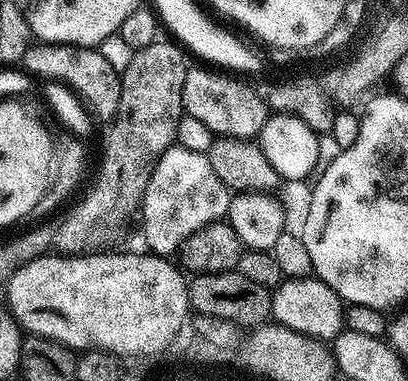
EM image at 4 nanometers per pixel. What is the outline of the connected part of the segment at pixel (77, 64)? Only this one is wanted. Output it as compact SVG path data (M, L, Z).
M43 41L33 42L26 49L22 60L22 67L29 76L41 75L41 80L64 83L70 87L77 98L83 94L83 99L89 99L85 106L92 105L97 111L109 119L115 119L118 113L118 105L120 104L120 76L121 72L114 69L114 65L110 65L110 61L106 61L106 57L102 57L102 53L96 47L75 47L69 43L46 43Z

